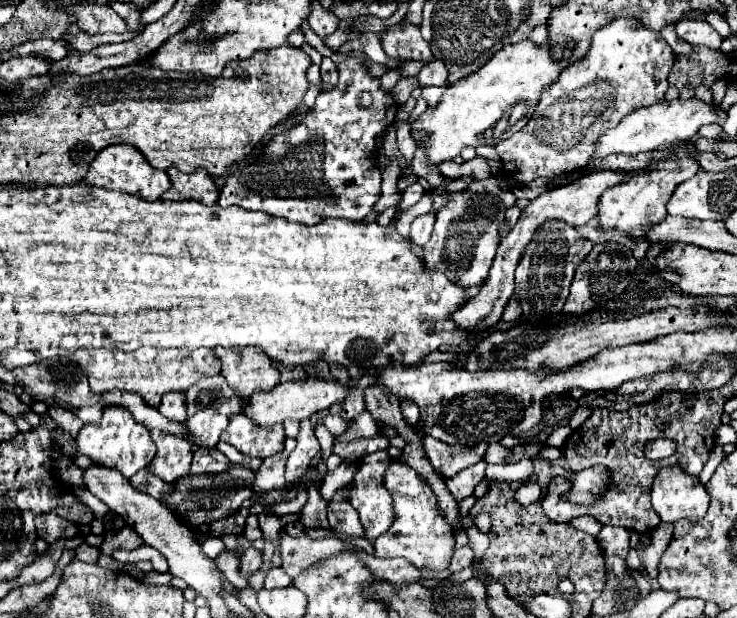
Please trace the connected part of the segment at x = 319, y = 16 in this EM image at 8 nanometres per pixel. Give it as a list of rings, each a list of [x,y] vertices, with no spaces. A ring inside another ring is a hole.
[[[319,2],[315,4],[315,8],[311,10],[311,20],[309,20],[309,26],[311,30],[321,38],[325,40],[329,34],[333,34],[337,30],[337,16],[333,12],[323,12],[323,8],[319,8]]]

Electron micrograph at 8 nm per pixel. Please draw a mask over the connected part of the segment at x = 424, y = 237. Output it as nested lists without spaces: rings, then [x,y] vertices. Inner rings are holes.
[[[433,212],[415,218],[415,222],[411,226],[411,240],[415,240],[417,246],[425,246],[425,242],[429,242],[429,238],[431,238],[433,224],[435,224],[435,214]]]

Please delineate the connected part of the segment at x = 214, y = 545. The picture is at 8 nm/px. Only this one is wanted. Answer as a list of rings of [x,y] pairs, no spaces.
[[[209,537],[202,548],[206,556],[215,559],[225,549],[225,545],[220,537]]]

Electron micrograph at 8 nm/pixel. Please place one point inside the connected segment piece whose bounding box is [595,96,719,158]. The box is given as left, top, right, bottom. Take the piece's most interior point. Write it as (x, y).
(671, 121)

